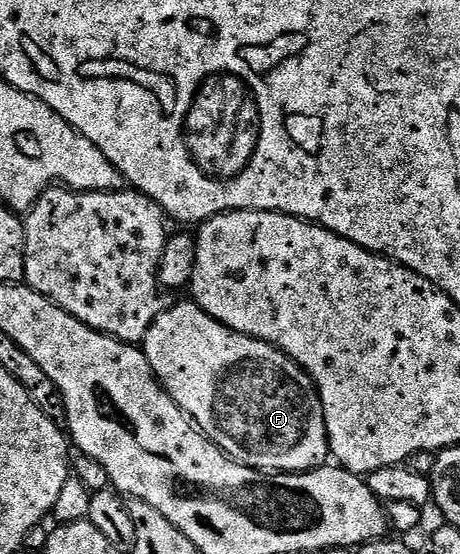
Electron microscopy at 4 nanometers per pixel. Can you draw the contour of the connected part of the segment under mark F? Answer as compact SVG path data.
M186 301L186 303L177 303L174 307L166 306L162 310L161 315L155 317L155 321L145 338L143 350L147 361L151 365L151 369L156 373L161 386L165 388L165 392L185 410L185 414L201 428L201 432L225 455L229 456L230 459L234 459L236 463L242 463L244 467L250 467L256 471L264 471L266 473L304 473L322 466L330 458L327 421L325 420L317 386L314 385L311 376L291 356L278 351L273 344L267 341L259 341L255 337L244 335L238 331L233 331L230 327L225 327L219 321L212 319L196 303Z

